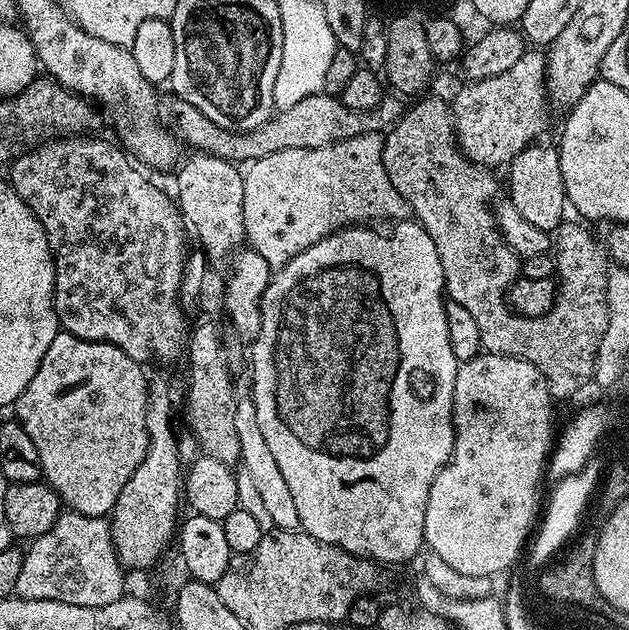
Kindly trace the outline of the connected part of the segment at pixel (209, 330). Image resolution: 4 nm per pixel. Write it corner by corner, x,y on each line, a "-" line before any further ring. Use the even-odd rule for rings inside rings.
204,321
195,330
191,330
187,340
187,361
187,426
196,437
201,454
215,457
221,464
237,466
242,458
235,417
238,397
237,394
234,395
232,375
228,369
220,333
212,322

